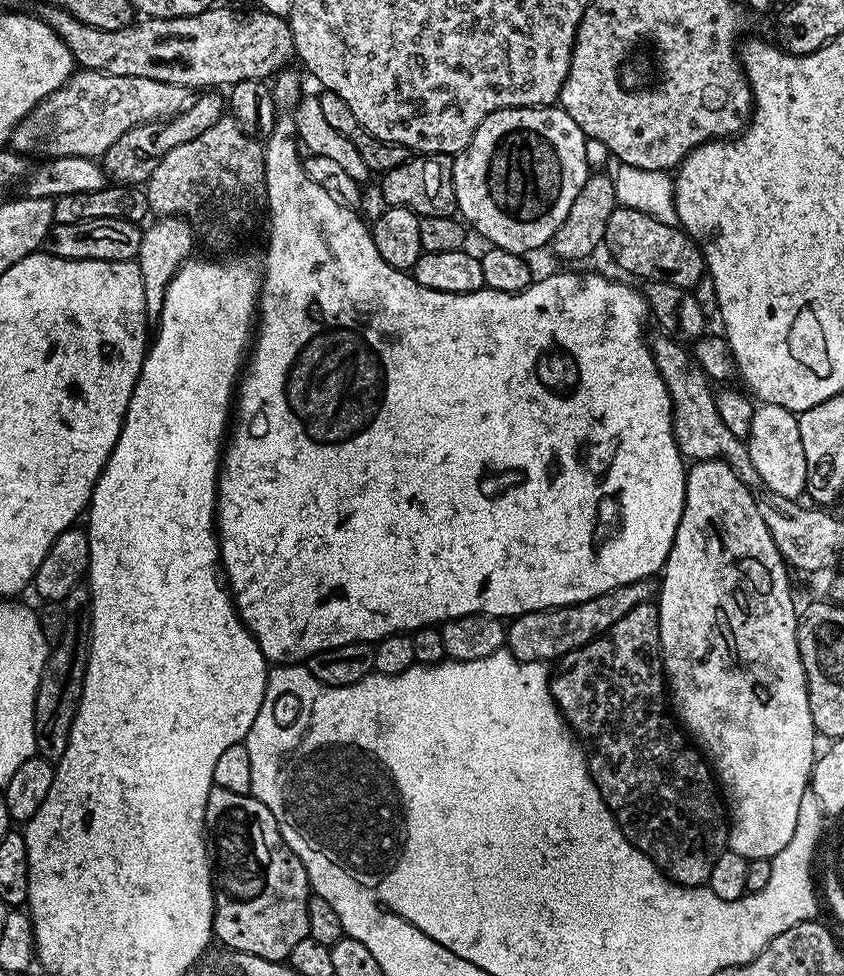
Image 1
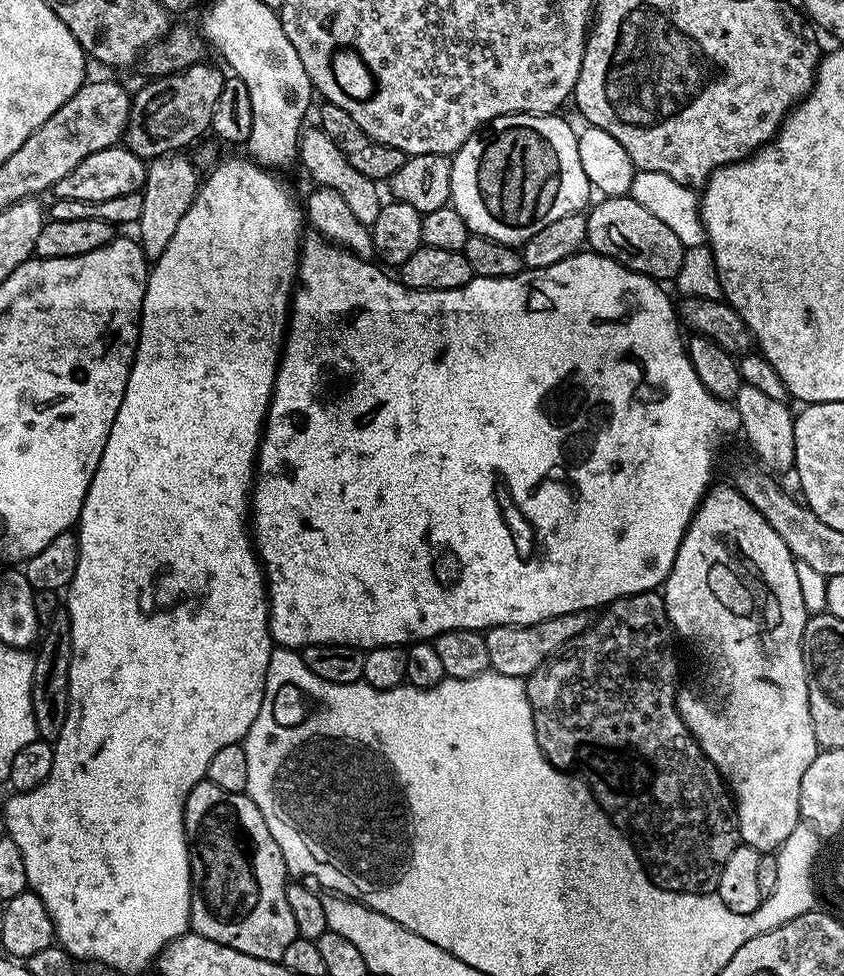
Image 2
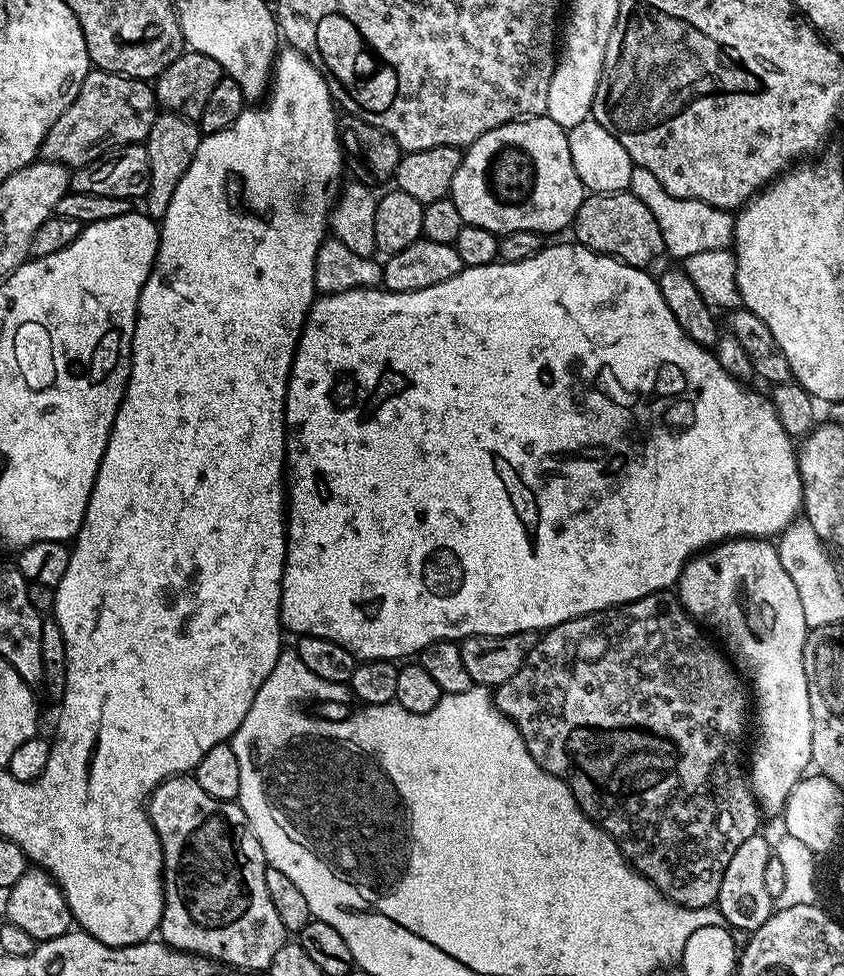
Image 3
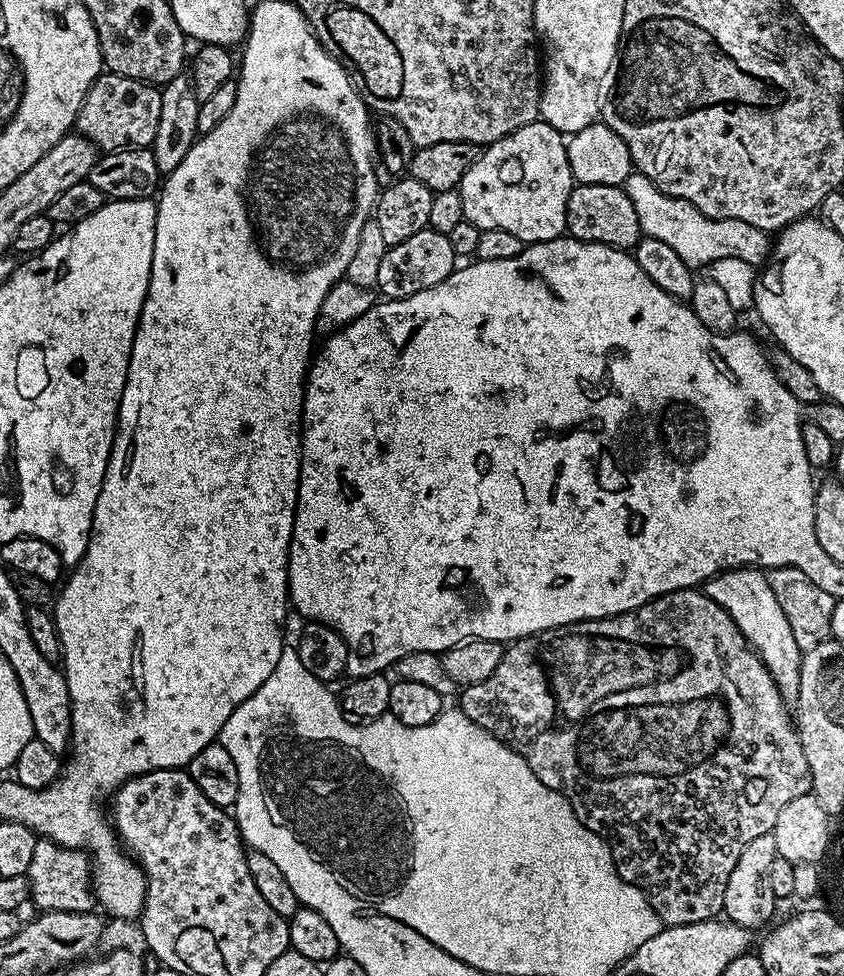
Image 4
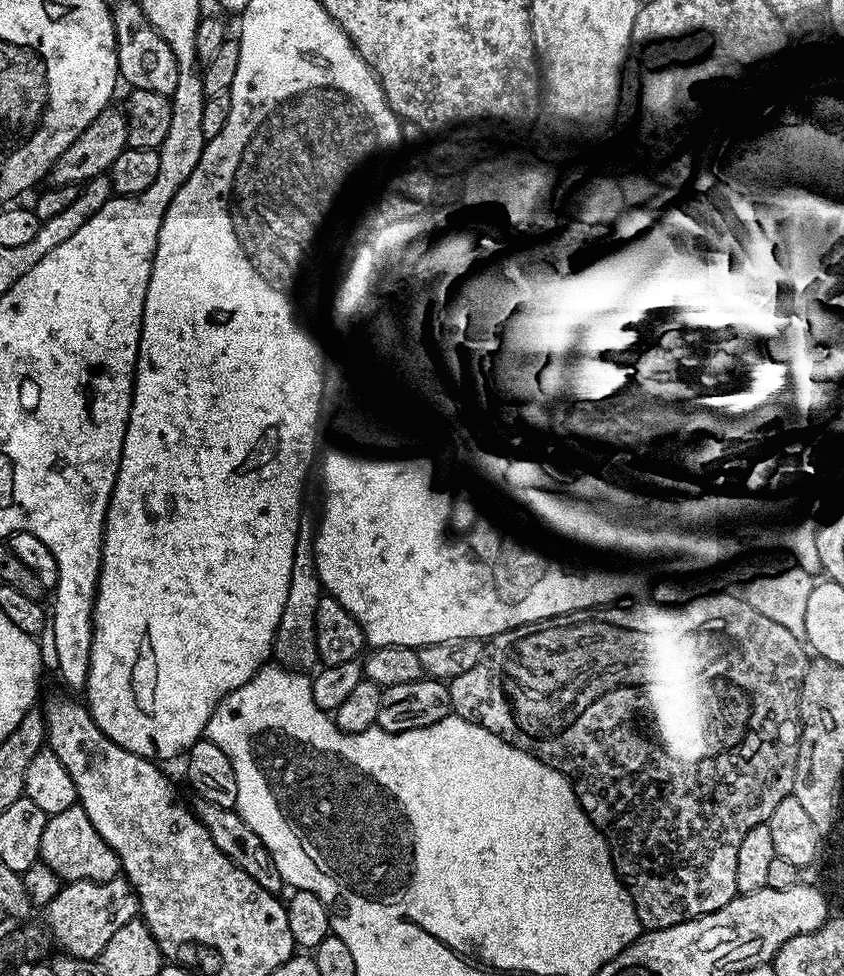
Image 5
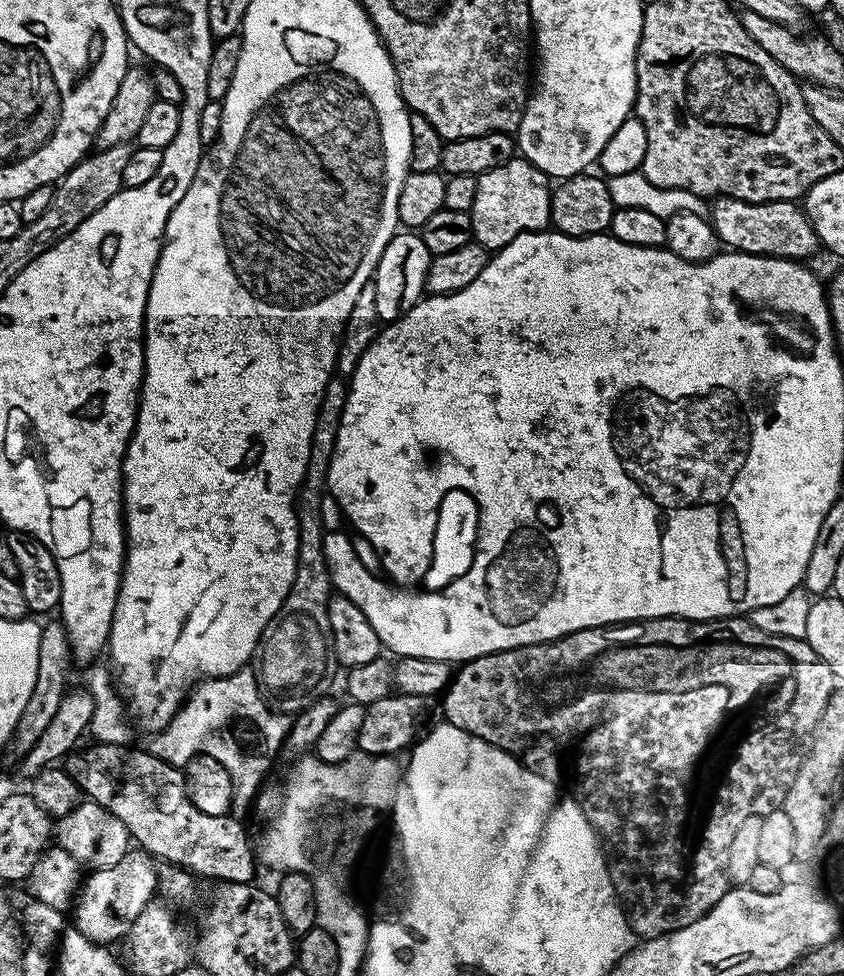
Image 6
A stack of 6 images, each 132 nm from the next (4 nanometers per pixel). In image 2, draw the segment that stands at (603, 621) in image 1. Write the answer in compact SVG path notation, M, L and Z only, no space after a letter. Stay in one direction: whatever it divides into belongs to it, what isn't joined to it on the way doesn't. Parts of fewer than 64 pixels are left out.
M571 612L570 614L558 614L554 618L546 618L537 624L507 624L490 628L484 632L486 638L486 651L490 654L489 669L503 676L518 676L527 678L542 666L545 660L556 652L566 642L578 638L590 626L588 612Z

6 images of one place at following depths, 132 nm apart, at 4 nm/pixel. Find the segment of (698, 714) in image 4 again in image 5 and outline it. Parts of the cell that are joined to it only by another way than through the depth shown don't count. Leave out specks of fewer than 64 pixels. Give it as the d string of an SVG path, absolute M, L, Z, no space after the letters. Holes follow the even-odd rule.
M702 596L702 597L700 597L700 598L699 598L699 599L698 599L698 600L690 600L690 601L688 601L688 602L687 602L687 603L686 603L686 604L684 604L684 603L685 603L685 602L676 602L676 603L673 603L673 604L672 604L672 605L671 605L671 606L651 606L651 607L652 607L652 608L644 608L644 609L642 609L642 610L641 610L641 612L640 612L640 613L638 613L638 614L637 614L637 616L636 616L636 620L628 620L628 621L626 621L626 622L625 622L625 624L572 624L572 623L576 623L576 622L568 622L568 623L565 623L565 624L568 624L568 625L566 625L566 626L565 626L565 628L556 628L556 627L560 627L560 626L540 626L540 627L537 627L537 628L536 628L536 629L535 629L535 630L528 630L528 631L525 631L525 632L524 632L524 633L523 633L523 634L520 634L520 635L517 635L517 636L516 636L516 637L515 637L515 638L512 638L512 639L516 639L516 638L517 638L517 640L512 640L512 641L510 641L510 642L509 642L509 644L500 644L500 645L498 645L498 646L497 646L497 648L492 648L492 649L490 649L490 650L489 650L489 652L488 652L488 653L486 653L486 654L485 654L485 656L484 656L484 654L483 654L483 655L481 655L481 656L480 656L480 657L479 657L479 659L477 659L477 662L476 662L476 664L475 664L475 665L474 665L474 666L472 666L472 667L471 667L471 669L470 669L470 670L467 670L467 672L466 672L466 674L461 674L461 675L459 675L459 676L458 676L458 678L454 678L454 679L453 679L453 680L452 680L452 681L450 681L450 683L449 683L449 684L448 684L448 703L449 703L449 705L450 705L450 708L451 708L451 711L452 711L452 712L453 712L453 713L455 713L455 715L457 715L457 716L461 716L461 717L462 717L462 718L463 718L463 720L467 720L467 721L468 721L468 723L469 723L469 724L477 724L477 726L478 726L478 727L480 727L480 728L485 728L485 730L486 730L486 731L487 731L487 732L489 732L489 733L490 733L490 734L494 734L494 735L495 735L495 736L497 736L497 738L499 738L499 739L500 739L500 740L503 740L503 741L504 741L504 743L505 743L505 744L508 744L508 745L509 745L509 746L511 746L511 748L517 748L517 749L518 749L518 750L522 750L522 751L523 751L523 752L525 752L525 754L526 754L526 755L527 755L527 756L533 756L533 758L535 758L535 759L536 759L536 760L540 760L540 761L541 761L541 762L543 762L543 764L545 764L545 765L546 765L546 766L550 766L550 767L551 767L551 768L553 768L553 770L555 770L555 771L556 771L556 772L560 772L560 773L561 773L561 774L563 774L563 775L564 775L564 777L565 777L565 778L567 778L567 780L568 780L568 783L569 783L569 784L571 784L571 785L572 785L572 789L573 789L573 790L574 790L574 794L575 794L575 795L576 795L576 800L577 800L577 802L578 802L578 803L580 803L580 808L581 808L581 809L582 809L582 811L583 811L583 812L584 812L584 813L586 813L586 815L587 815L587 816L588 816L588 821L590 821L590 822L591 822L591 823L592 823L592 824L593 824L593 826L594 826L594 827L595 827L595 828L596 828L596 829L597 829L597 830L598 830L598 831L600 831L600 832L601 832L601 834L603 834L603 836L604 836L604 841L606 841L606 843L608 843L608 851L609 851L609 852L611 852L611 854L612 854L612 864L613 864L613 865L614 865L614 866L615 866L615 867L616 867L616 875L617 875L617 876L619 876L619 878L620 878L620 881L621 881L621 882L623 882L623 884L624 884L624 889L625 889L625 890L626 890L626 891L628 891L628 893L629 893L629 894L630 894L630 898L631 898L631 899L632 899L632 901L633 901L633 902L634 902L634 910L635 910L635 911L636 911L636 913L637 913L637 914L638 914L638 918L639 918L639 919L640 919L640 927L641 927L641 929L644 929L644 930L651 930L651 929L654 929L654 928L669 928L669 927L670 927L670 926L678 926L678 925L679 925L679 924L681 924L681 923L682 923L682 922L686 922L686 921L687 921L687 920L697 920L697 919L698 919L698 917L700 917L700 916L705 916L705 915L706 915L706 914L710 914L710 913L711 913L711 912L713 912L713 911L714 911L714 910L722 910L722 906L726 906L726 905L727 905L727 904L728 904L728 903L729 903L729 902L730 902L730 901L731 901L731 900L733 900L733 899L734 899L734 898L735 898L735 897L736 897L736 896L737 896L737 895L738 895L738 893L737 893L737 890L736 890L736 875L737 875L737 874L738 874L738 846L742 846L742 838L746 838L746 834L750 834L750 830L754 830L754 826L758 826L758 825L759 825L759 824L767 824L767 823L768 823L768 819L769 819L769 818L770 818L770 814L774 814L774 810L778 810L778 802L782 802L782 801L783 801L783 800L784 800L784 799L785 799L785 798L786 798L786 797L787 797L787 796L791 796L791 795L793 795L793 792L794 792L794 789L795 789L795 786L796 786L796 763L797 763L797 762L798 762L798 758L799 758L799 757L800 757L800 730L801 730L801 727L802 727L802 725L801 725L801 723L800 723L800 695L801 695L801 694L802 694L802 692L803 692L803 690L804 690L804 680L805 680L805 679L806 679L806 677L807 677L807 674L808 674L808 668L809 668L809 665L810 665L810 658L808 658L808 656L809 656L809 657L810 657L810 652L809 652L809 649L808 649L808 648L807 648L807 647L806 647L806 646L805 646L805 643L804 643L804 642L803 642L803 641L802 641L802 640L801 640L801 639L800 639L800 638L799 638L799 637L797 637L797 636L794 636L794 635L792 635L792 634L790 634L790 632L789 632L789 631L788 631L788 630L785 630L785 629L783 629L783 627L782 627L782 626L778 626L778 624L777 624L777 623L776 623L776 622L770 622L770 618L766 618L766 617L765 617L765 616L763 616L763 614L758 614L758 610L754 610L754 606L750 606L750 605L749 605L749 604L748 604L748 601L747 601L747 599L744 599L744 598L741 598L741 597L740 597L740 600L739 600L739 598L738 598L738 597L736 597L736 596ZM724 672L730 672L730 674L732 674L732 678L742 678L742 680L740 680L740 684L742 684L742 686L744 686L744 702L724 702L724 718L714 718L714 730L712 730L712 728L704 728L704 702L696 702L696 692L698 692L698 688L708 688L708 676L718 676L718 674L724 674ZM630 780L730 780L730 800L736 800L736 804L734 804L734 806L736 806L736 810L738 810L738 812L734 812L734 816L736 816L736 820L734 820L734 826L732 826L732 830L728 830L728 834L724 834L724 836L720 836L720 838L718 838L718 840L714 840L714 850L690 850L690 848L682 848L682 840L680 840L680 838L678 838L678 844L670 844L670 842L674 842L674 840L672 840L672 830L666 830L666 834L662 834L662 828L664 828L664 824L662 824L662 826L660 826L660 834L658 834L658 832L656 832L656 830L654 830L654 828L652 828L652 830L646 830L646 828L650 828L650 826L652 826L652 824L642 824L642 826L640 826L640 828L638 828L638 824L636 824L636 814L632 814L632 812L630 812L630 810L632 810L632 796L630 796Z

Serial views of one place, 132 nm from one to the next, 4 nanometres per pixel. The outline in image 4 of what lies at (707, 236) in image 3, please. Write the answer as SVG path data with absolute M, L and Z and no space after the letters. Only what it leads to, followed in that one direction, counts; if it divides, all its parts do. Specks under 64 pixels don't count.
M638 171L627 176L622 187L630 202L634 202L641 233L658 238L658 242L666 242L666 246L671 246L688 268L704 270L720 258L740 258L755 266L763 265L769 259L769 233L758 230L758 226L750 226L750 222L738 222L734 218L710 218L687 200L659 192L654 182Z

